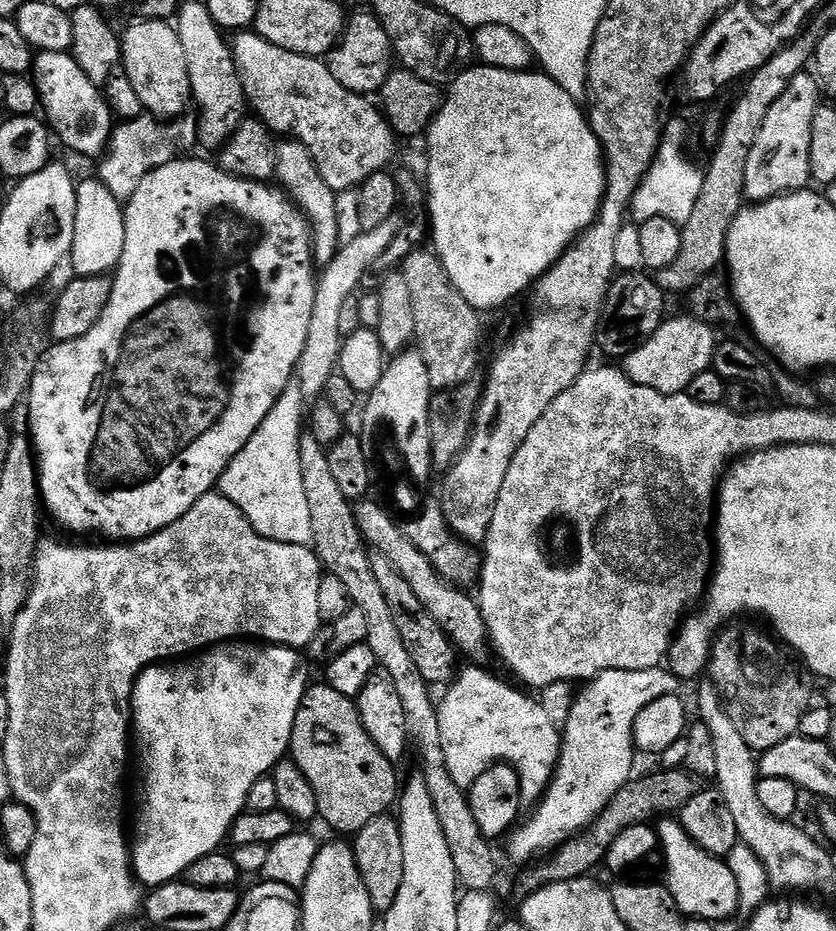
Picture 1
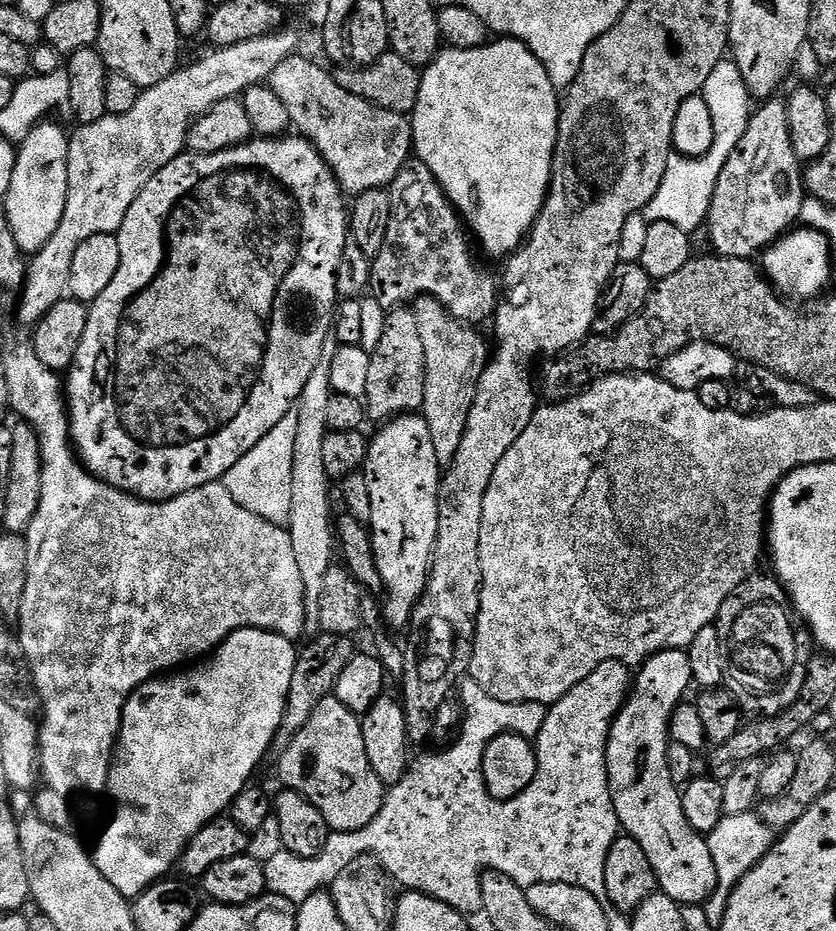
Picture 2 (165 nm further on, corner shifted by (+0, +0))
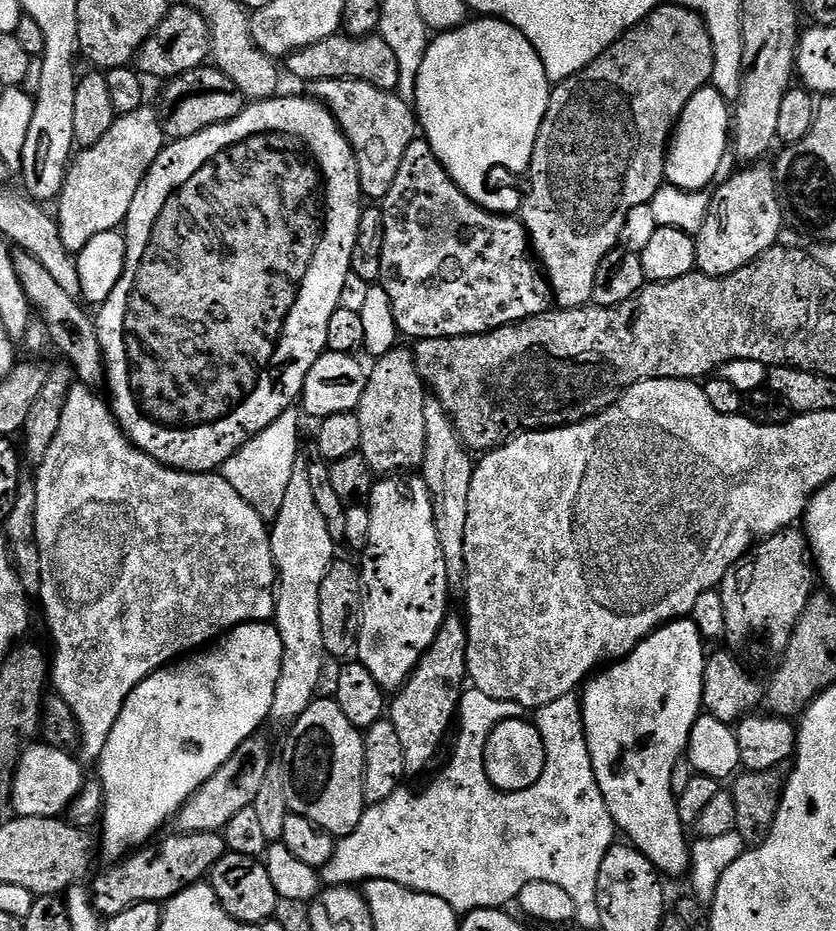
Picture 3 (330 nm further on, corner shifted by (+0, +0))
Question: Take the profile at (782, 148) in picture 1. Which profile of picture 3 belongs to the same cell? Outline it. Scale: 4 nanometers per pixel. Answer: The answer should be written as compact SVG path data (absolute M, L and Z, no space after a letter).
M756 162L733 172L729 180L711 193L712 201L699 232L695 233L696 267L707 276L729 276L734 270L742 270L754 262L766 250L770 250L781 239L780 228L785 227L784 208L776 192L776 173L767 163Z

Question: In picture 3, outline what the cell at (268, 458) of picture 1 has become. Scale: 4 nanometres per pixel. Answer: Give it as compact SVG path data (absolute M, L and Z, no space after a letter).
M289 410L280 415L266 430L262 430L253 440L247 440L235 454L222 465L222 475L242 498L265 521L275 520L278 510L282 510L282 497L286 494L286 486L290 483L292 471L298 459L296 447L300 440L296 437L296 427L300 424L301 413Z

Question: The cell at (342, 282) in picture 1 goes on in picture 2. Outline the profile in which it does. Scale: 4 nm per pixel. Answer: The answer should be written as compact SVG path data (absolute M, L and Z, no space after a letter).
M328 339L320 355L320 364L310 374L310 382L302 386L302 394L296 400L298 410L298 435L294 437L294 479L290 482L290 518L287 522L290 546L294 546L294 558L304 583L304 605L308 624L318 625L318 597L322 594L322 582L326 570L334 567L334 511L328 501L330 477L322 459L322 442L328 437L326 410L334 395L330 386L330 366L338 345Z

